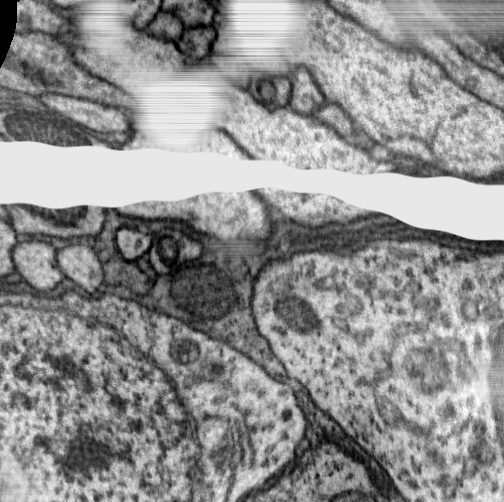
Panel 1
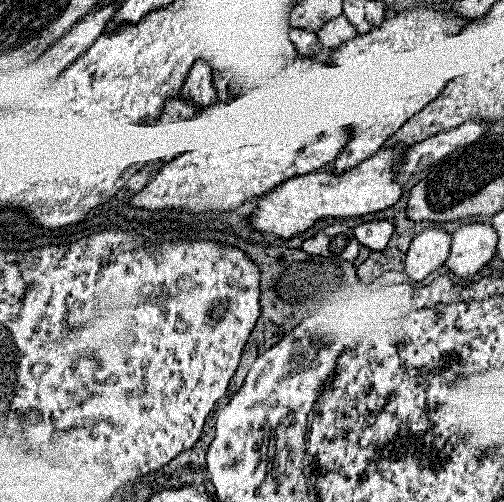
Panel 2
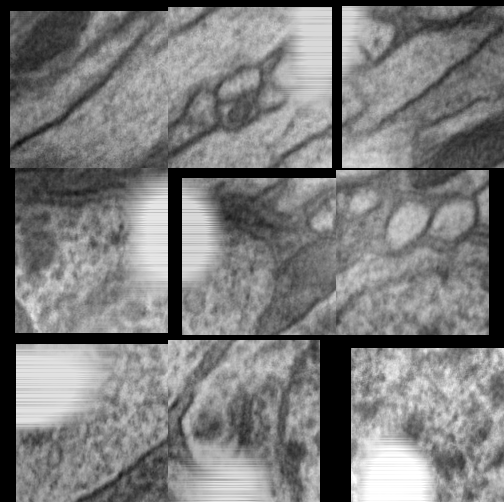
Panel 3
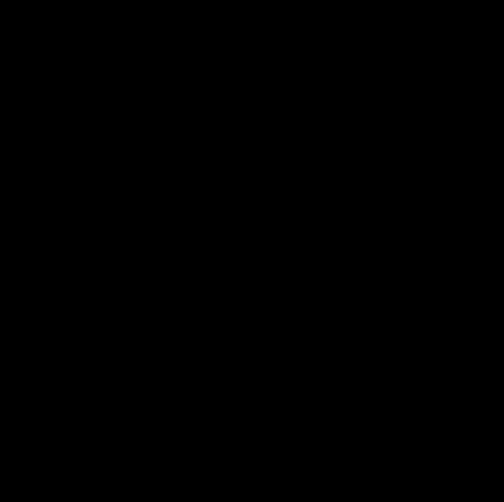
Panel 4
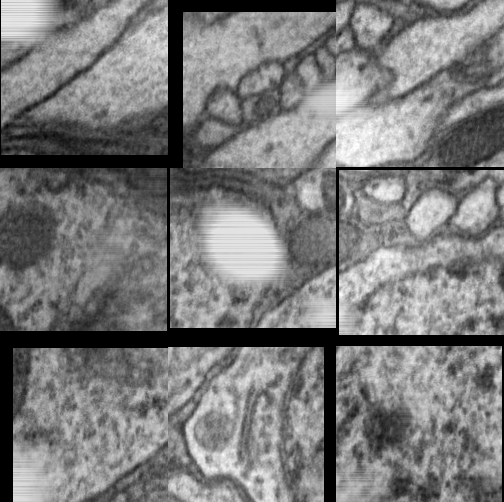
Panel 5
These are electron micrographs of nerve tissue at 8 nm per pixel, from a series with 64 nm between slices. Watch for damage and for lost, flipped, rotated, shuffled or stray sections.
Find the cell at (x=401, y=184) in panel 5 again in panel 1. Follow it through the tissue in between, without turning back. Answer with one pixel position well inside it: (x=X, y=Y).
(x=132, y=245)

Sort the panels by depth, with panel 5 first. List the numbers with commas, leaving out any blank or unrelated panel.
5, 3, 2, 1

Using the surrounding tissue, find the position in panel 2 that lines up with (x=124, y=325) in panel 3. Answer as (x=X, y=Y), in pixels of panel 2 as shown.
(x=116, y=352)

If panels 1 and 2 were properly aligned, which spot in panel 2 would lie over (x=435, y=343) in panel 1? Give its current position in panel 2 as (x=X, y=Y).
(x=71, y=346)

